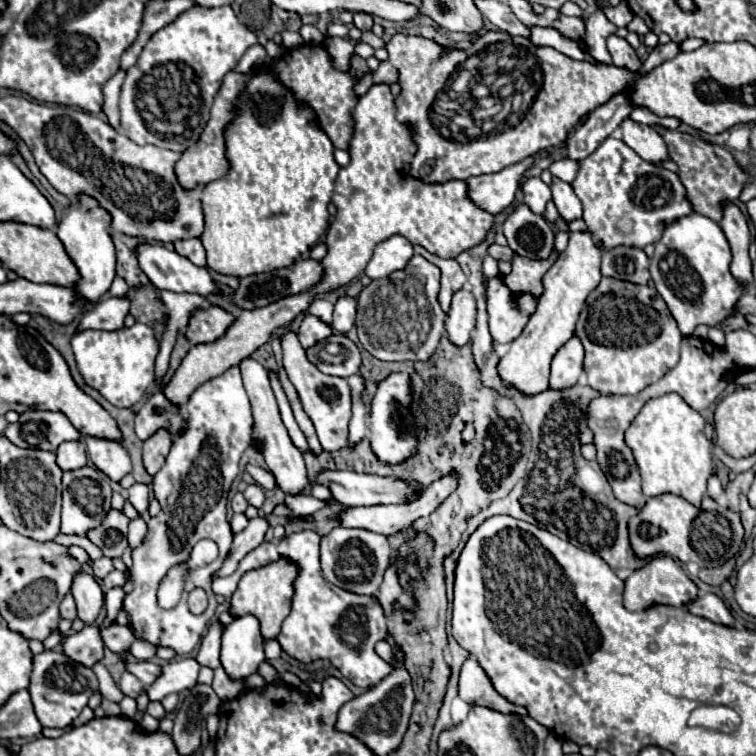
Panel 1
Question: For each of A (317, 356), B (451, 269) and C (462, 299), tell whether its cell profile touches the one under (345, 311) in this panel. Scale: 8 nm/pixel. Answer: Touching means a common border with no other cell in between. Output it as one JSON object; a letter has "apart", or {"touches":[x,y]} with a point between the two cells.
{"A":{"touches":[339,332]},"B":"apart","C":"apart"}

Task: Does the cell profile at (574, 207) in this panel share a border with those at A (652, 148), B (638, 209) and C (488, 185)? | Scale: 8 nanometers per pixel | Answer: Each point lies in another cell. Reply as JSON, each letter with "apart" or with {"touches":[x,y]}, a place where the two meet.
{"A":"apart","B":{"touches":[578,198]},"C":"apart"}

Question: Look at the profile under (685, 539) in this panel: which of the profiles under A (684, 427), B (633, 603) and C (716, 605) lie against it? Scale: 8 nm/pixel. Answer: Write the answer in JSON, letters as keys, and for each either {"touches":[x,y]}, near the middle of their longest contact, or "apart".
{"A":{"touches":[681,497]},"B":{"touches":[670,556]},"C":"apart"}

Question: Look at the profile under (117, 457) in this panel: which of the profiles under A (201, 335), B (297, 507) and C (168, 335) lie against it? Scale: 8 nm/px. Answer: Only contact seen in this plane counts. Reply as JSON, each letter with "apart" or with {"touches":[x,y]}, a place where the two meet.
{"A":"apart","B":"apart","C":"apart"}

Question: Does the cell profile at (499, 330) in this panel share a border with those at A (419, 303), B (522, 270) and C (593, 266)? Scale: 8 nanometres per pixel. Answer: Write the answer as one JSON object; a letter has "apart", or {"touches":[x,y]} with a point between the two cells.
{"A":"apart","B":{"touches":[518,291]},"C":{"touches":[526,322]}}

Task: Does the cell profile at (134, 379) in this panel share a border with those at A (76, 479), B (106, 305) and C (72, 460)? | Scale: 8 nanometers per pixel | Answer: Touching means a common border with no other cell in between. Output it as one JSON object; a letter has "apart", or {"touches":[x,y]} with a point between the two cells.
{"A":"apart","B":{"touches":[99,329]},"C":"apart"}

